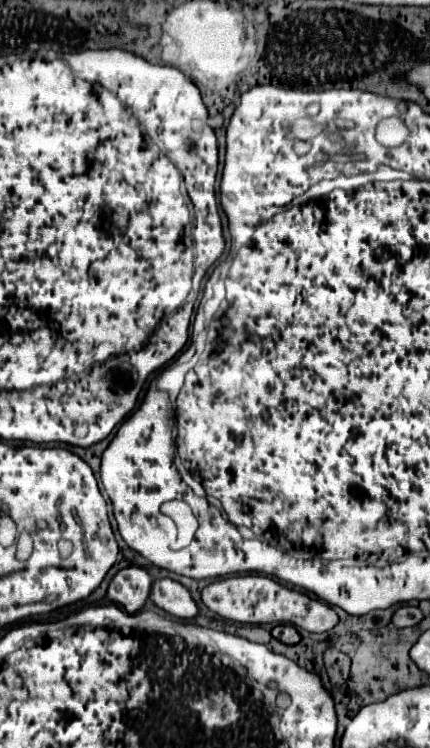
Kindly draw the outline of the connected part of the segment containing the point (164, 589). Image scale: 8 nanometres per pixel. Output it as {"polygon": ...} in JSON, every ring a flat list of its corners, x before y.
{"polygon":[[156,579,152,587,150,599,156,607,178,619,194,619,198,617,198,605,190,597,188,589,172,579]]}

